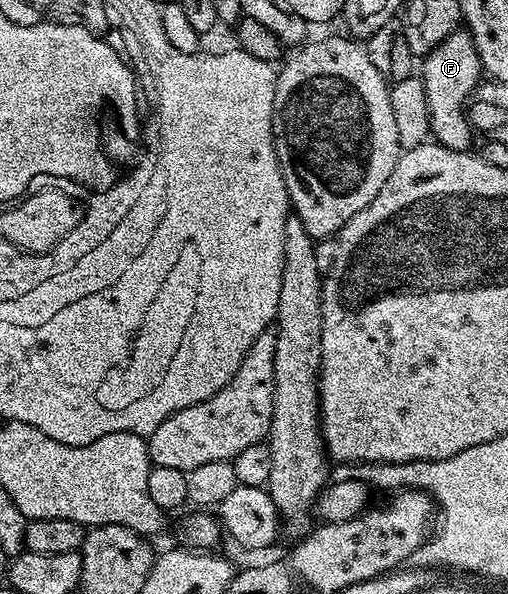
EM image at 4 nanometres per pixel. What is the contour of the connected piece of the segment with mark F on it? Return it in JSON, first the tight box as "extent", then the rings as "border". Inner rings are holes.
{"extent":[420,29,483,151],"border":[[[465,29],[451,33],[421,60],[420,78],[424,85],[424,93],[428,97],[430,134],[440,146],[453,151],[471,150],[470,142],[476,135],[468,118],[468,100],[478,88],[483,75],[482,62],[478,60],[476,45],[470,32]]]}

